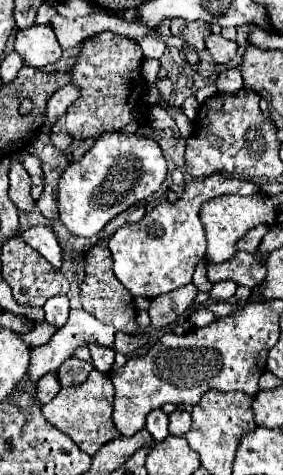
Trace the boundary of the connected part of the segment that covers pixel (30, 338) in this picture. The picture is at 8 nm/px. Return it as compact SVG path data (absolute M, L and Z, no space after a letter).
M40 322L40 324L36 324L36 328L34 328L32 332L20 334L20 336L22 336L22 340L24 340L26 344L30 344L32 348L36 348L36 346L48 342L54 332L56 332L56 326L52 326L52 324L48 324L48 322Z

